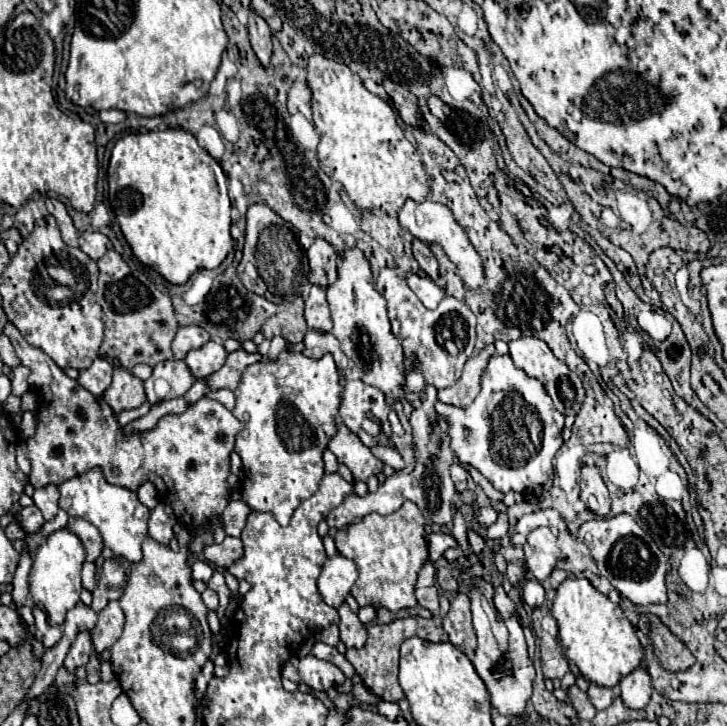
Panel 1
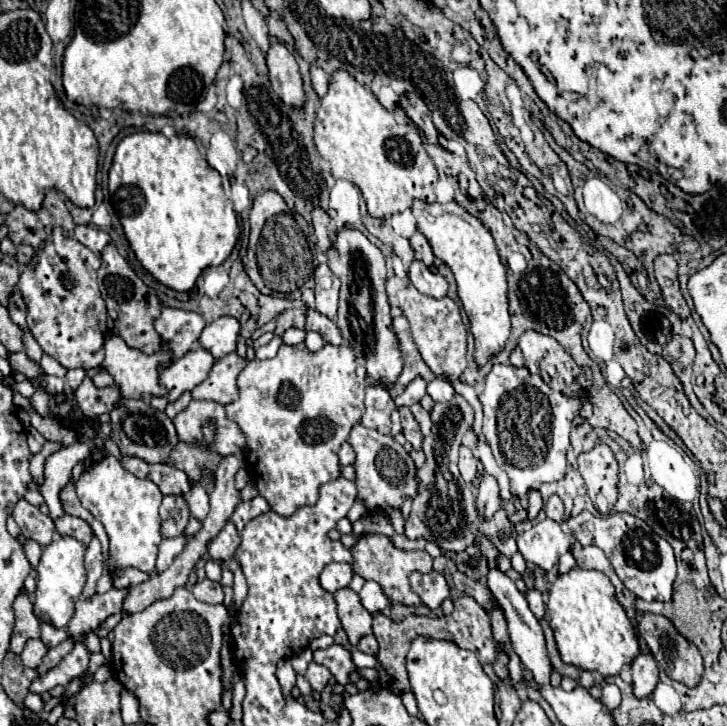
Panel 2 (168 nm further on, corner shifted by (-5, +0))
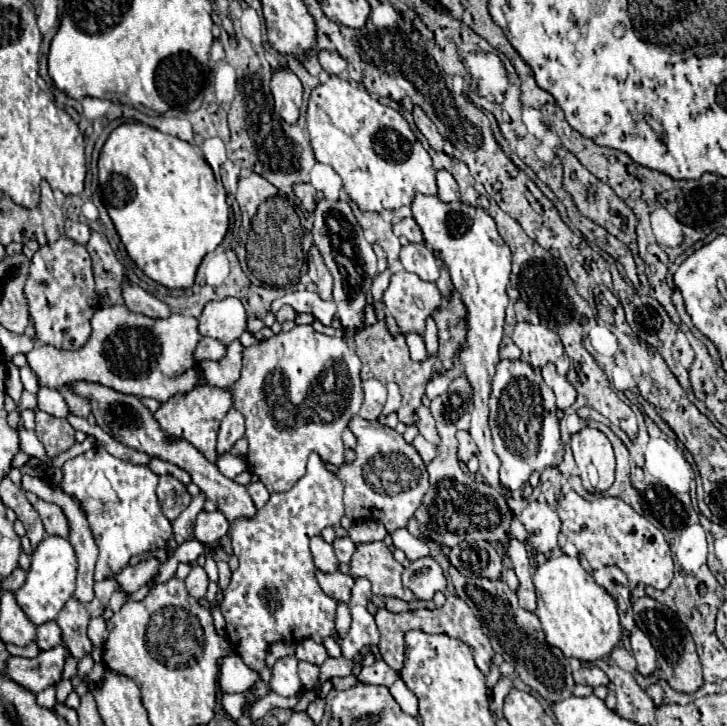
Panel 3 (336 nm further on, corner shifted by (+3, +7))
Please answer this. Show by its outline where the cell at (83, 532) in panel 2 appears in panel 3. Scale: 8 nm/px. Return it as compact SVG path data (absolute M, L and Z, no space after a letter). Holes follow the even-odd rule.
M38 500L34 504L34 508L38 510L38 514L40 514L40 518L42 518L44 528L46 528L48 534L62 536L62 538L68 536L68 520L64 518L64 512L60 510L60 506L44 502L44 500Z

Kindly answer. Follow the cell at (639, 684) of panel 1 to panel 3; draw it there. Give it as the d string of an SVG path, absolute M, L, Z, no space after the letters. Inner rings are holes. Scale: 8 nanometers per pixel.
M634 630L630 634L630 642L632 642L634 658L638 662L638 672L644 676L652 674L658 668L658 658L656 658L656 650L654 650L650 638L642 630Z

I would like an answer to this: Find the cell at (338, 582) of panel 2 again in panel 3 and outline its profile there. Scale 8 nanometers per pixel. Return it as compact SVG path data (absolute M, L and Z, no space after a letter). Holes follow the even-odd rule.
M314 536L310 540L310 550L312 550L314 564L318 570L322 570L322 572L336 572L338 570L338 560L336 560L334 548L332 548L332 544L324 542L322 536Z

